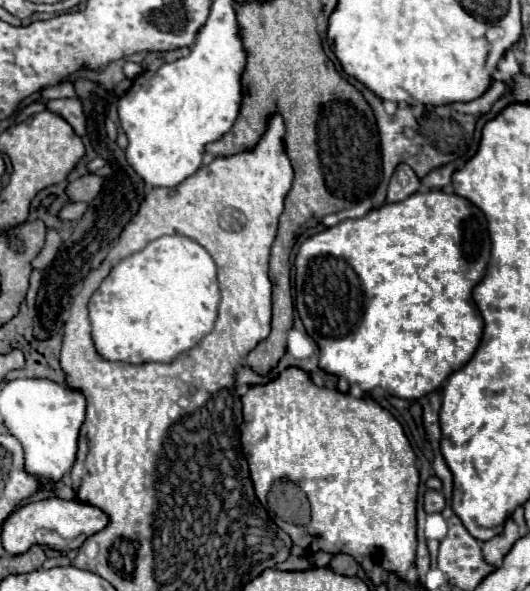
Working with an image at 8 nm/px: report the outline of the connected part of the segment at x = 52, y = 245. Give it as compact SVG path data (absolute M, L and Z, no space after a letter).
M48 230L48 234L46 234L46 244L44 244L42 252L34 258L32 266L34 266L36 270L44 270L44 268L54 260L58 248L60 248L60 236L58 236L58 232Z

